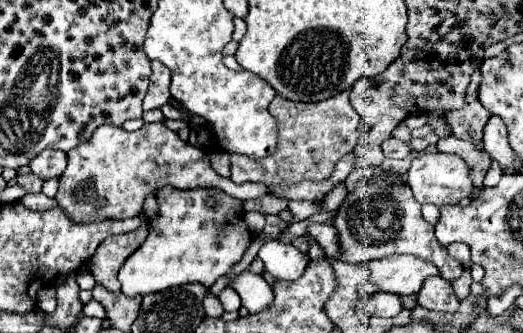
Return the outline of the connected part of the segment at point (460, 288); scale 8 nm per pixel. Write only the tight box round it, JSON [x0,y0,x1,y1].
[452,262,473,301]

